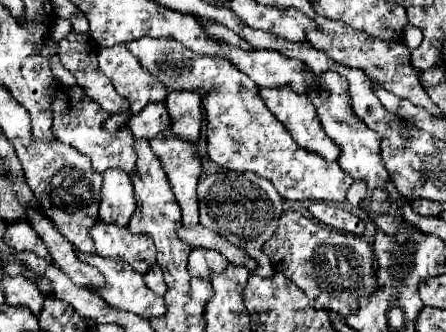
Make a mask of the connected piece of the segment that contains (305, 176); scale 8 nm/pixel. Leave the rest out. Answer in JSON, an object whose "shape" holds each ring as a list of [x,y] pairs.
{"shape":[[[142,37],[134,43],[128,43],[126,47],[168,89],[204,89],[208,93],[202,103],[208,115],[208,157],[214,163],[232,171],[252,171],[258,177],[272,181],[272,185],[284,199],[316,199],[340,203],[346,199],[346,191],[354,179],[350,179],[350,175],[346,175],[346,171],[342,171],[336,161],[328,163],[320,155],[314,155],[314,151],[298,147],[290,131],[286,131],[286,127],[282,127],[282,123],[278,123],[278,119],[266,109],[252,79],[238,71],[228,59],[194,55],[174,39]]]}

